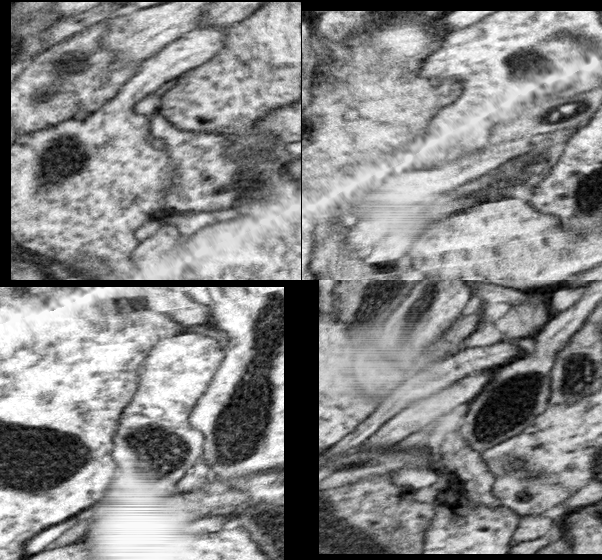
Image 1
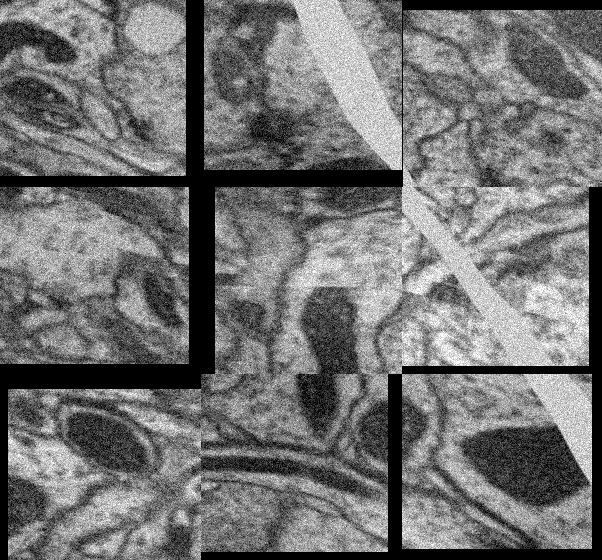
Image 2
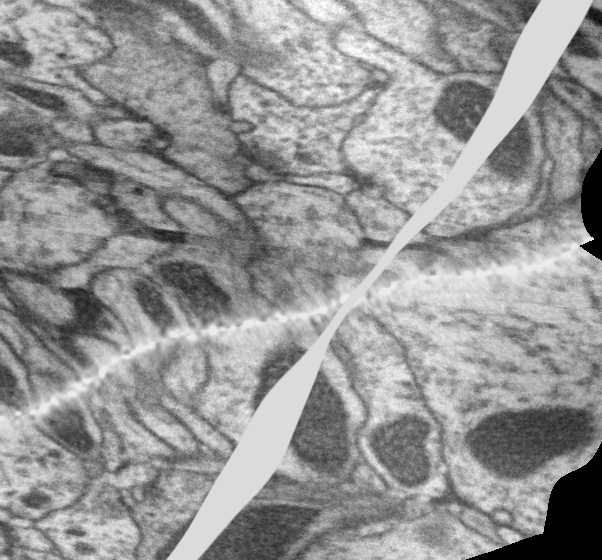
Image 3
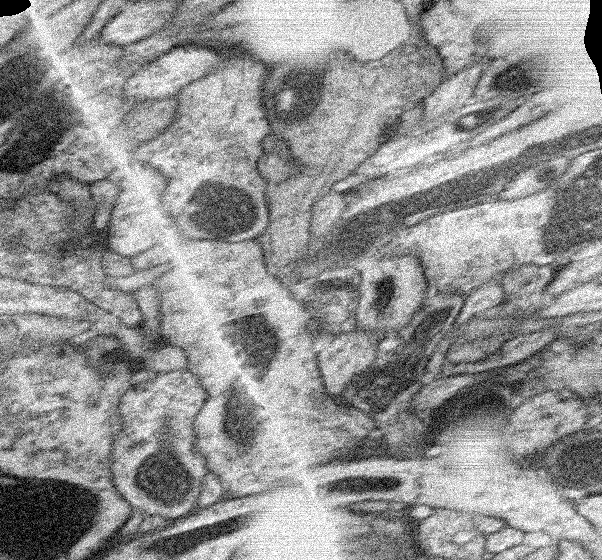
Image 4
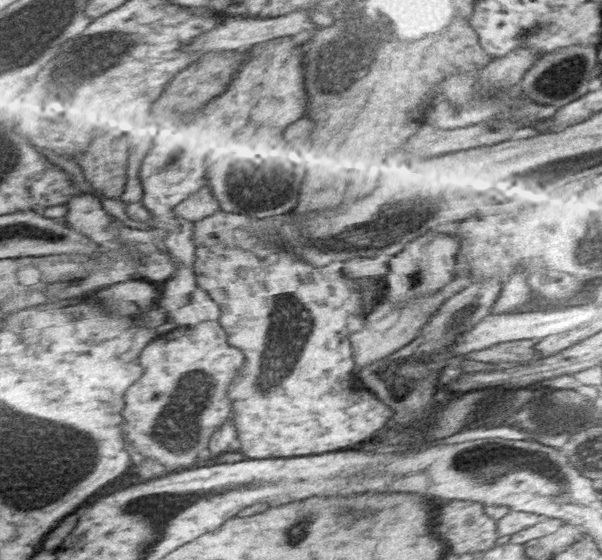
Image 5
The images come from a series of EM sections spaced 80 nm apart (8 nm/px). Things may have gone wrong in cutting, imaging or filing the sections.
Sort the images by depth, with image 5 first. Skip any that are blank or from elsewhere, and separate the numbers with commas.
5, 4, 2, 1, 3

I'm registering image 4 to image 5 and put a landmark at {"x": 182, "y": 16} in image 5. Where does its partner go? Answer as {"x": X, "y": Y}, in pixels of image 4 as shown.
{"x": 132, "y": 52}

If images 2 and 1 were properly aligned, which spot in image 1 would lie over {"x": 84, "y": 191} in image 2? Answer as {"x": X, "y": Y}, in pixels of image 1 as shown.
{"x": 508, "y": 192}

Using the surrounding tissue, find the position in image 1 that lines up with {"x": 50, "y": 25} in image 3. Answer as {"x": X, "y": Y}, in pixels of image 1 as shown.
{"x": 478, "y": 47}

